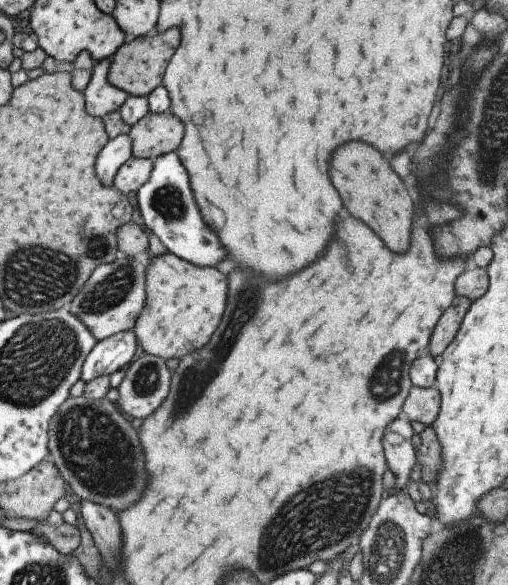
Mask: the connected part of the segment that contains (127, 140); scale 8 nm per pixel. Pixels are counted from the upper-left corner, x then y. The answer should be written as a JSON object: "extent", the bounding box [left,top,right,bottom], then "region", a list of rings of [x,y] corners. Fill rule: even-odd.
{"extent":[96,134,133,186],"region":[[[122,134],[108,140],[108,145],[100,151],[96,159],[96,175],[104,185],[113,186],[116,172],[133,157],[133,145],[129,134]]]}

